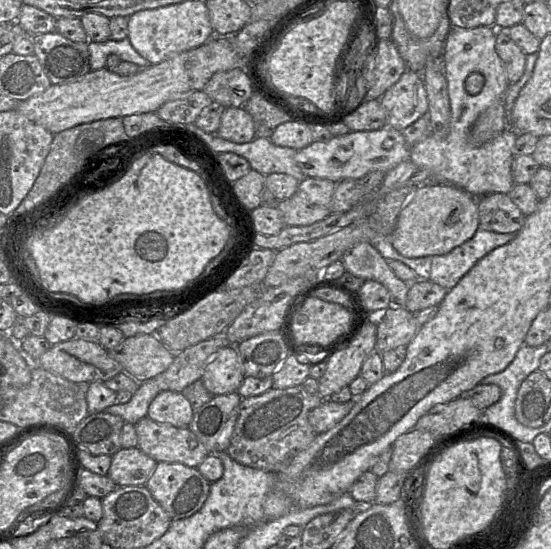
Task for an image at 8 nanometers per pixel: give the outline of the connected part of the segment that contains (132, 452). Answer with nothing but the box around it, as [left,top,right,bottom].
[108,447,157,487]

